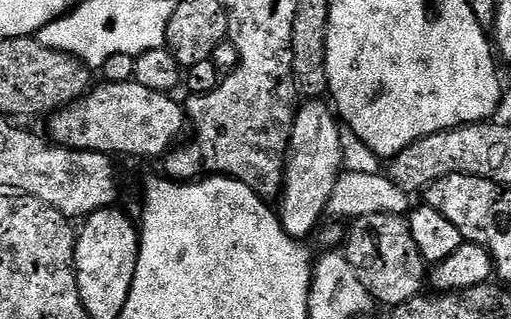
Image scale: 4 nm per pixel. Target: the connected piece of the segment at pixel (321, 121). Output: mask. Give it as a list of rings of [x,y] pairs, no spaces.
[[[310,98],[299,107],[292,126],[290,147],[286,150],[286,175],[280,193],[280,201],[282,200],[280,219],[282,229],[294,240],[305,241],[306,235],[314,227],[315,229],[319,227],[318,219],[321,218],[322,212],[324,216],[327,211],[335,182],[344,168],[343,129],[340,127],[339,117],[332,111],[329,103],[326,103],[327,105],[322,103],[326,102]]]

